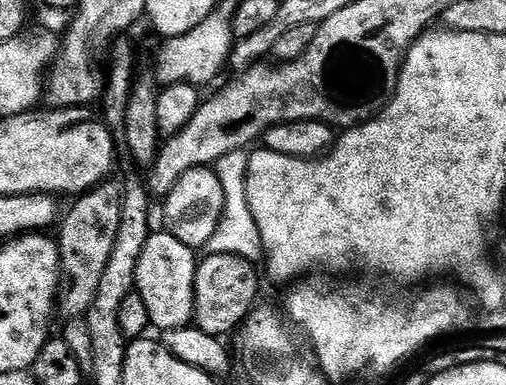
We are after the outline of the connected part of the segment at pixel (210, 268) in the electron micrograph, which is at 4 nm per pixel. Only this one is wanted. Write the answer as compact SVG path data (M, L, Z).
M208 254L196 265L196 281L194 282L194 317L195 327L201 328L206 334L228 338L239 324L257 307L256 295L260 292L260 276L256 273L257 265L253 261L242 258L238 254Z

